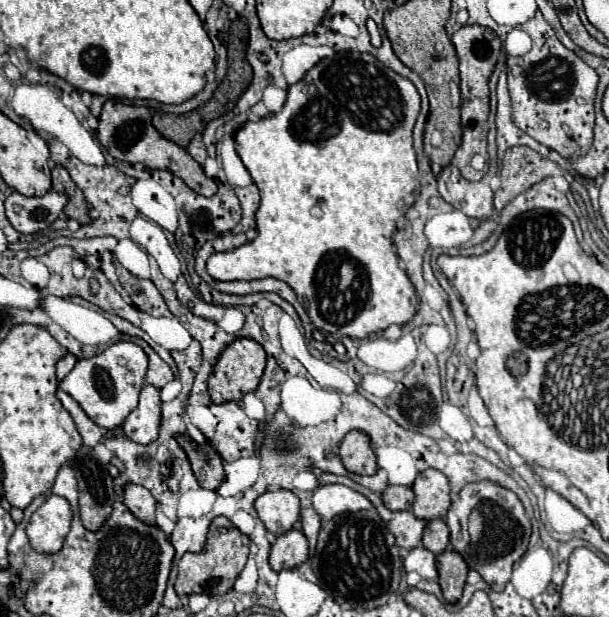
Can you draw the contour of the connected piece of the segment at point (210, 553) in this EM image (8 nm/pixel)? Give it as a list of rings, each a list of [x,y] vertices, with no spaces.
[[[219,516],[211,522],[207,544],[199,554],[185,554],[179,560],[179,578],[175,582],[175,592],[183,594],[209,594],[209,596],[223,596],[233,588],[239,572],[243,570],[249,556],[249,538],[239,532],[225,516]]]

